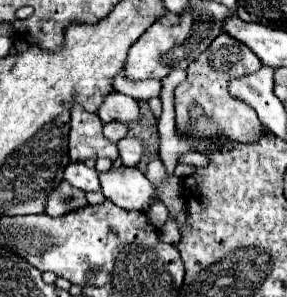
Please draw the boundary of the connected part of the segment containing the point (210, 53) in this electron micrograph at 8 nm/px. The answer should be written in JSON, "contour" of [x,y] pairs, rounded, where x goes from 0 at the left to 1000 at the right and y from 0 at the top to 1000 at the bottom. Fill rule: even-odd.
{"contour":[[[801,114],[760,121],[718,175],[704,175],[662,222],[648,229],[648,269],[613,296],[613,424],[620,438],[648,444],[655,424],[676,424],[683,458],[787,458],[815,465],[822,478],[892,478],[899,451],[913,438],[899,391],[885,384],[885,364],[857,357],[850,343],[829,343],[822,330],[801,330],[794,316],[794,276],[801,263],[878,249],[913,222],[899,189],[850,148],[836,148]],[[697,350],[711,364],[711,391],[697,404],[662,397],[662,357]]]}

